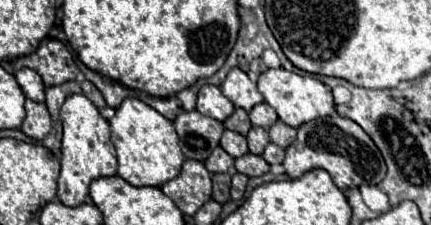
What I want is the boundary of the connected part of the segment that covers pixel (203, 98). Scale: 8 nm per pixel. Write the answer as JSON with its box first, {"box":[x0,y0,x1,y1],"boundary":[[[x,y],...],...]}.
{"box":[197,85,235,121],"boundary":[[[203,85],[199,89],[197,111],[213,117],[217,121],[225,121],[235,111],[235,105],[229,103],[229,99],[225,99],[225,95],[221,93],[221,89],[217,85]]]}

